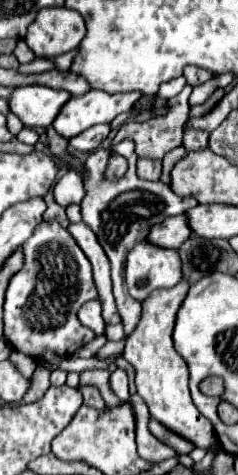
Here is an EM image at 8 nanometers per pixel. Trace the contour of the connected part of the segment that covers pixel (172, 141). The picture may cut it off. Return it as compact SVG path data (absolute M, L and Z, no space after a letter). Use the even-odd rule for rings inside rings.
M184 86L184 90L166 102L168 112L164 116L152 116L146 122L128 122L116 134L116 140L132 138L136 142L138 156L148 156L162 160L162 156L182 144L184 122L188 120L188 96L192 86Z

